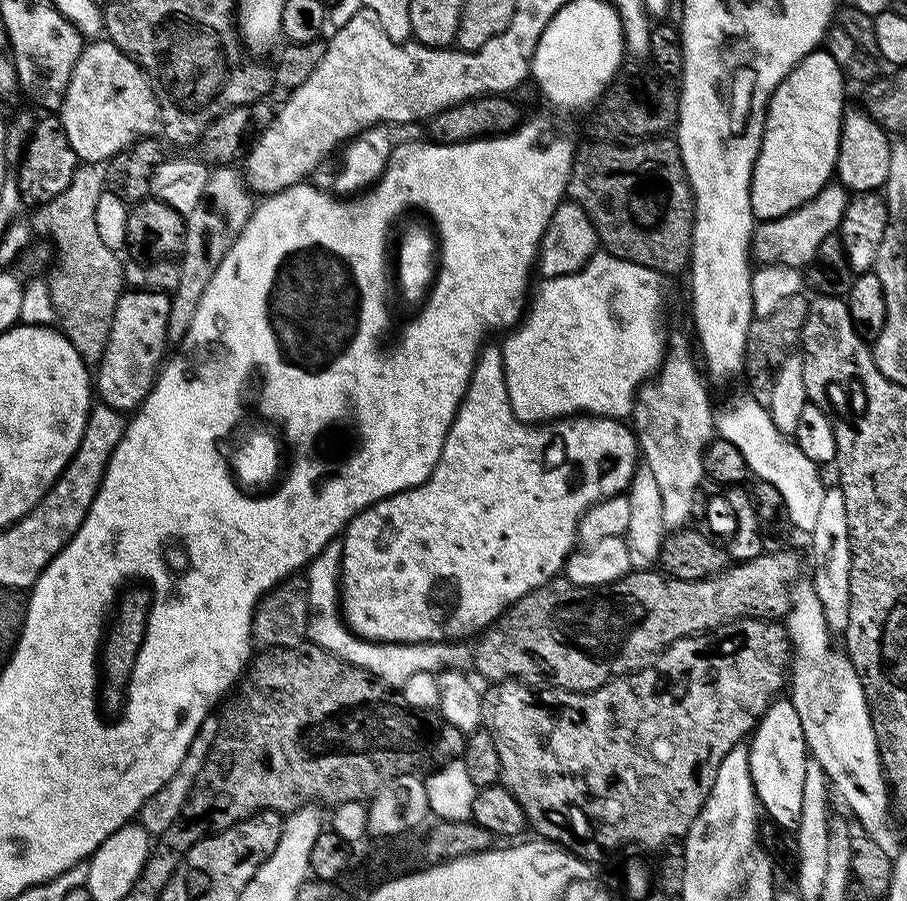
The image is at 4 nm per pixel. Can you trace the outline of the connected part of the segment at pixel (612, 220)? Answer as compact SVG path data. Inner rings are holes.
M645 139L643 142L595 142L575 149L572 172L568 175L571 203L582 206L600 239L600 248L623 260L653 268L661 274L680 272L689 267L692 255L692 227L696 203L680 148L675 139Z

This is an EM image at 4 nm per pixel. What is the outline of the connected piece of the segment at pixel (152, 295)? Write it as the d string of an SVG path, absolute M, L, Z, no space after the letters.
M150 288L121 292L118 306L114 306L114 322L110 322L106 350L94 372L94 392L100 395L97 396L99 403L132 414L148 397L170 348L168 323L171 301L169 293Z

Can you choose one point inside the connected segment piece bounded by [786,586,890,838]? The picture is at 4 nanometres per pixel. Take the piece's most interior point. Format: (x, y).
(837, 723)

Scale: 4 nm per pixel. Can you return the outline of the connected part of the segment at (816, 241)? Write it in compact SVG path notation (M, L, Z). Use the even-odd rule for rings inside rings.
M829 182L822 191L801 208L795 208L777 220L765 220L755 225L752 233L752 258L757 265L781 264L791 268L807 269L818 254L818 246L833 235L842 222L849 193L839 183Z

